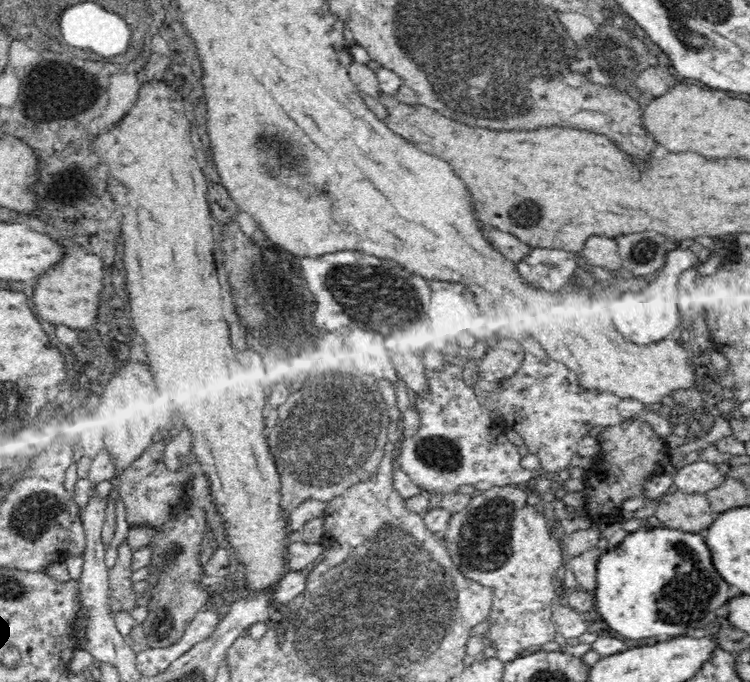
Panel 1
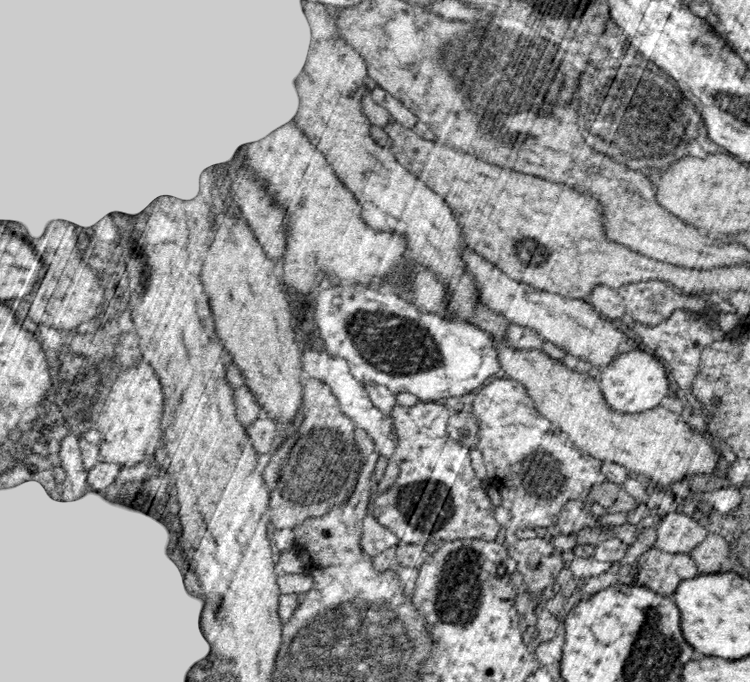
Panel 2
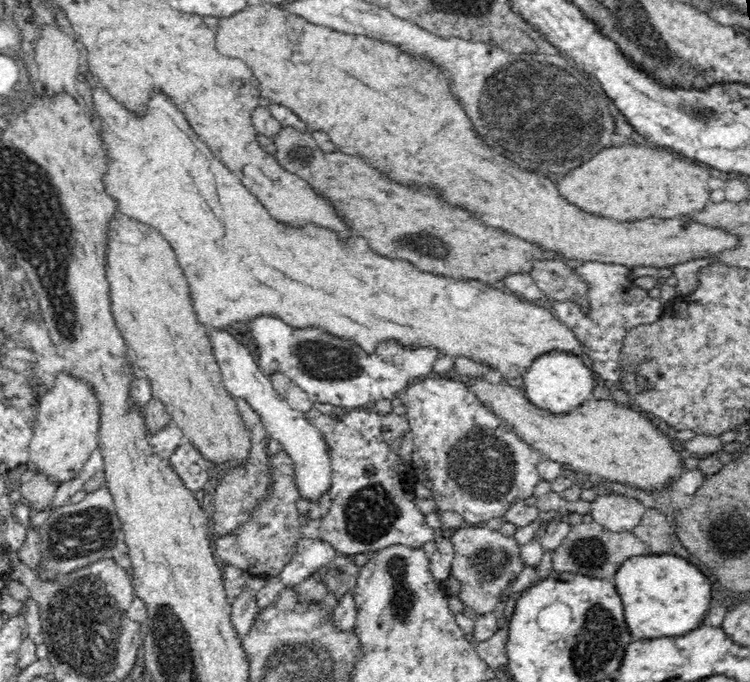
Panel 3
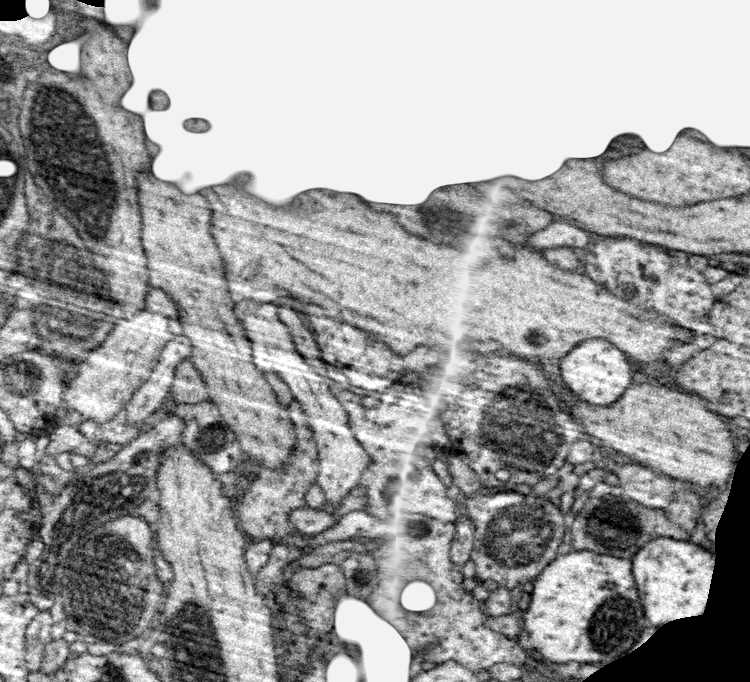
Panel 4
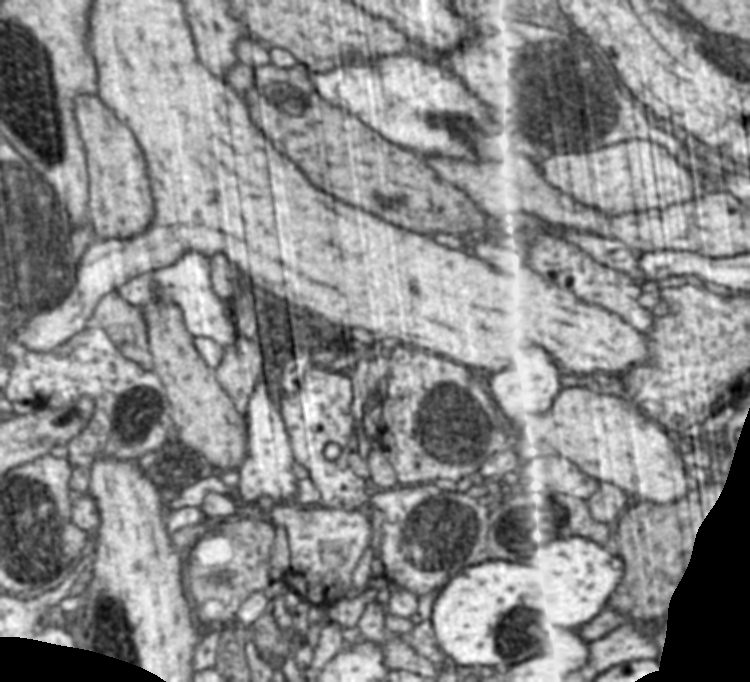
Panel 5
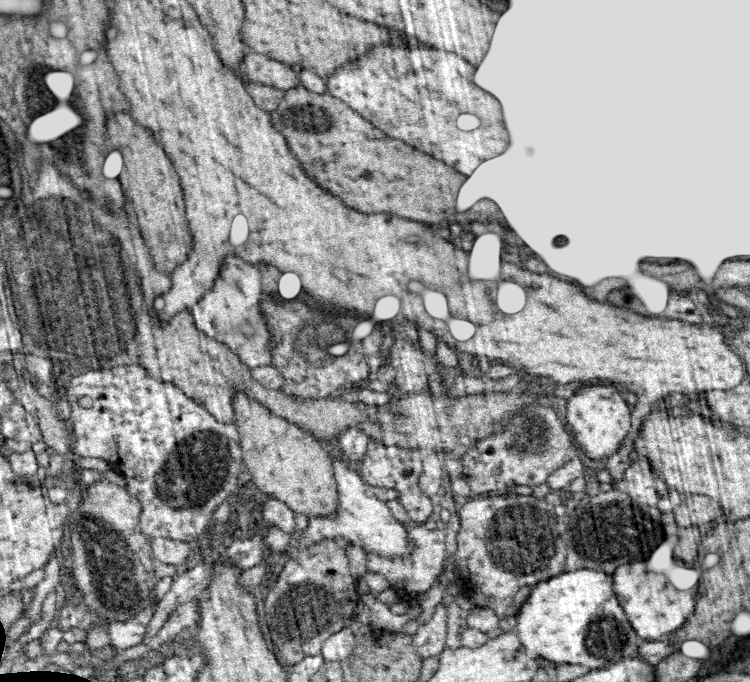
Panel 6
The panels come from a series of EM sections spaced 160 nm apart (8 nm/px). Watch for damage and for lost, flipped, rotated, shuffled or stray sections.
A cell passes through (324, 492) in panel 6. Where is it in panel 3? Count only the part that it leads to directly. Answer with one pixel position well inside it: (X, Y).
(151, 300)

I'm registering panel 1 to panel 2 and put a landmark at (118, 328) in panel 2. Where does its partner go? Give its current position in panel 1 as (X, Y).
(111, 308)

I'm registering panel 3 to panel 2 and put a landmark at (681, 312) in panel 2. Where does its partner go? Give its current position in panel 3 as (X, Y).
(599, 295)

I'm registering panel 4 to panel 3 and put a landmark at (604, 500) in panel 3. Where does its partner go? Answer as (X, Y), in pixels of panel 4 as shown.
(635, 478)

